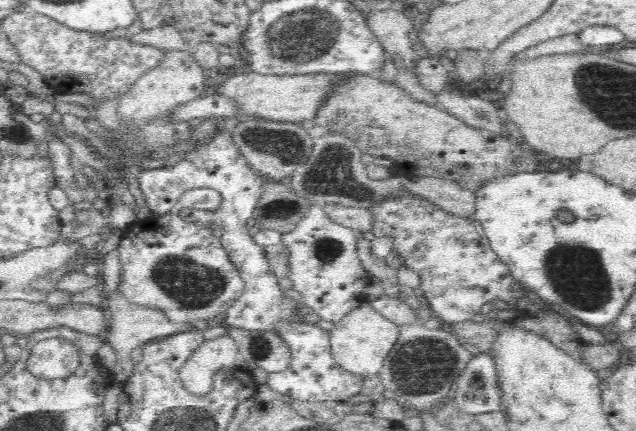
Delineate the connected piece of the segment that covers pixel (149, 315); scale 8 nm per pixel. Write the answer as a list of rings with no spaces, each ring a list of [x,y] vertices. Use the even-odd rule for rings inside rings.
[[[116,290],[105,302],[105,310],[107,311],[108,323],[103,338],[105,342],[113,349],[116,355],[116,364],[109,369],[111,376],[120,382],[125,382],[132,374],[132,351],[136,348],[146,347],[151,340],[156,337],[163,338],[166,335],[174,335],[178,331],[188,331],[192,325],[188,323],[172,323],[158,309],[149,309],[140,305],[131,305],[126,302],[124,296]]]

